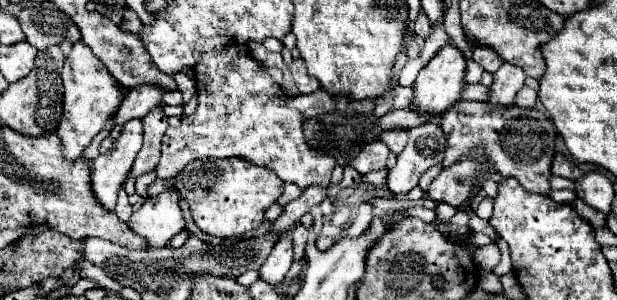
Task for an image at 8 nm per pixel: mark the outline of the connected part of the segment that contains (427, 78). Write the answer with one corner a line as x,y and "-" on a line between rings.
450,43
444,45
430,59
430,63
418,73
418,77
414,81
412,103
416,105
416,109
420,113
430,113
430,115
444,113
448,107
452,107
456,101
460,101
460,93
466,87
464,73
466,73
466,57
462,55
462,51
458,47
454,47
454,45
450,45

